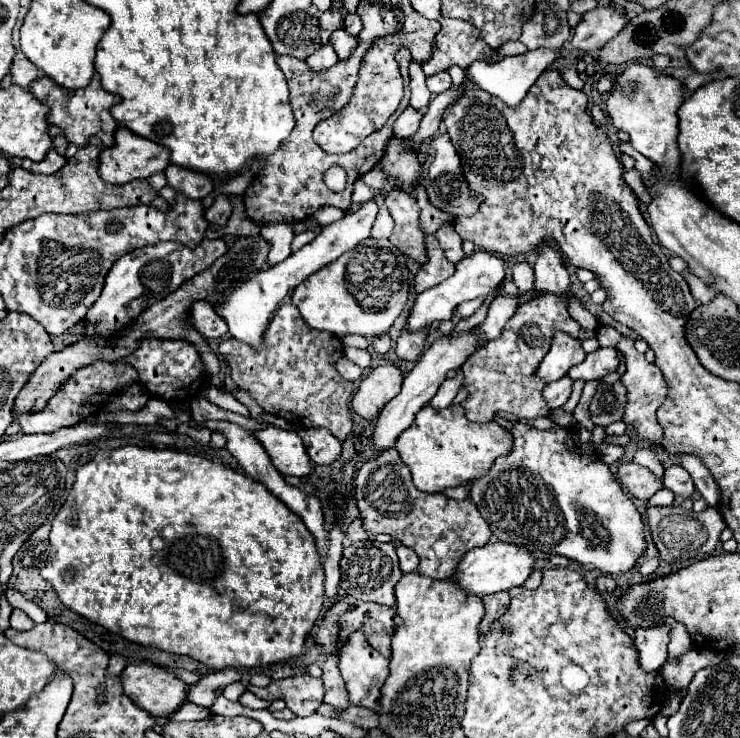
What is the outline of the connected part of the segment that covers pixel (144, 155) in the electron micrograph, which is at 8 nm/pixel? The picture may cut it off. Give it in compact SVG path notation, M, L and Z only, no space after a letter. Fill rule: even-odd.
M117 127L115 145L101 151L99 175L107 183L129 183L133 179L147 179L153 173L161 173L161 171L165 171L167 165L169 165L169 151L165 147L151 143L145 137L139 137L125 127Z

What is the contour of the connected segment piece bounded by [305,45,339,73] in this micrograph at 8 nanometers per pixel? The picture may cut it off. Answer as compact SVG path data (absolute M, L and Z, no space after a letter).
M331 45L317 49L313 55L309 55L309 59L305 59L305 63L307 63L315 73L321 73L321 71L333 67L337 61L339 61L339 59L337 59L337 55L335 55L335 51L333 51Z

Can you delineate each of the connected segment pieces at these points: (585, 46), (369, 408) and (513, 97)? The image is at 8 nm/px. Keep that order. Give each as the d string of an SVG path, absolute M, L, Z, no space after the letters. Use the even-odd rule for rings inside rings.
M605 7L605 9L593 9L585 13L575 27L575 33L571 37L571 47L577 51L597 51L601 49L609 39L613 39L627 23L629 19L619 15L617 11Z
M395 365L375 367L359 385L351 407L353 413L365 421L371 421L381 413L381 409L399 393L403 383L403 373Z
M535 49L535 51L527 51L523 55L515 55L515 57L505 57L497 63L485 63L485 61L475 61L469 65L469 69L465 71L465 83L473 83L475 87L483 89L485 93L501 99L505 105L509 107L517 107L517 103L523 101L523 97L527 95L529 87L537 81L537 77L559 57L559 51L551 51L551 49Z

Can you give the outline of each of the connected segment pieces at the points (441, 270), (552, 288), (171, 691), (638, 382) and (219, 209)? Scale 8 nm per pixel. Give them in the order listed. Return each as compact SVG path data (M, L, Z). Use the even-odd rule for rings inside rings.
M435 235L425 237L425 247L427 247L429 261L425 265L421 265L421 269L415 277L415 293L421 293L433 285L439 285L447 277L451 277L455 271L455 265L445 259Z
M545 247L537 257L533 271L535 271L535 287L539 291L553 293L557 297L569 295L571 287L567 283L567 269L557 251Z
M131 663L121 673L125 695L153 717L167 717L185 703L187 685L153 663Z
M623 337L623 341L617 344L617 348L627 357L627 371L621 377L621 383L627 389L627 405L623 411L623 423L631 425L639 433L639 437L643 437L649 445L663 451L663 427L659 425L655 413L661 407L661 403L665 403L667 393L669 393L665 377L661 375L661 369L655 363L649 363L645 355L639 355L635 351L631 337Z
M221 193L221 195L215 197L213 205L205 211L205 218L209 223L217 223L217 225L223 227L223 225L227 225L227 219L229 219L231 211L233 211L231 197L225 195L225 193Z

